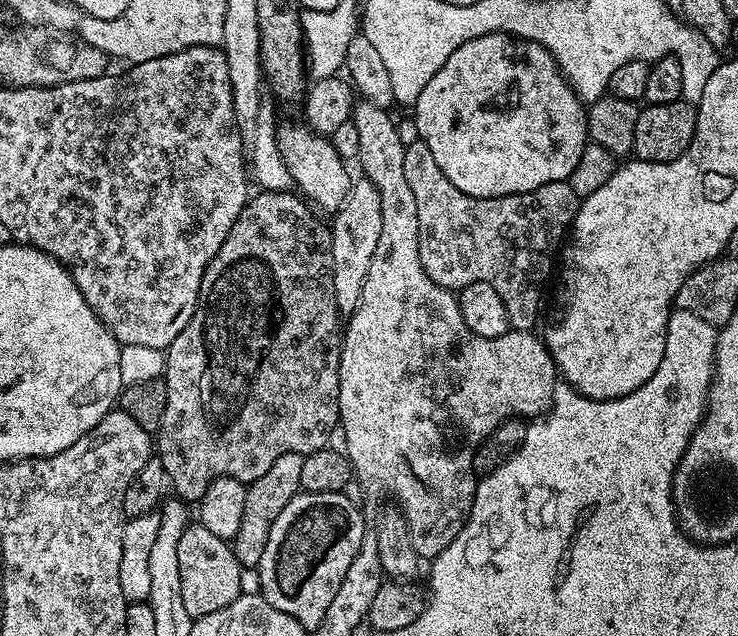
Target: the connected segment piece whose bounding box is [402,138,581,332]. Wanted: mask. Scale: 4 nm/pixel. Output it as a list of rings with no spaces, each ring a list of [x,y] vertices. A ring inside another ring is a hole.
[[[418,138],[413,144],[404,145],[402,166],[406,183],[414,194],[414,202],[418,202],[418,254],[426,274],[430,274],[438,286],[449,290],[459,290],[474,282],[490,282],[506,306],[509,325],[517,332],[533,331],[540,320],[540,307],[544,304],[544,287],[552,272],[552,259],[555,256],[557,259],[558,249],[569,235],[581,197],[567,180],[550,182],[546,186],[538,186],[538,190],[502,198],[474,198],[470,194],[462,194],[462,190],[458,190],[458,186],[442,174],[438,162],[434,162],[434,154],[430,154],[430,146]]]

